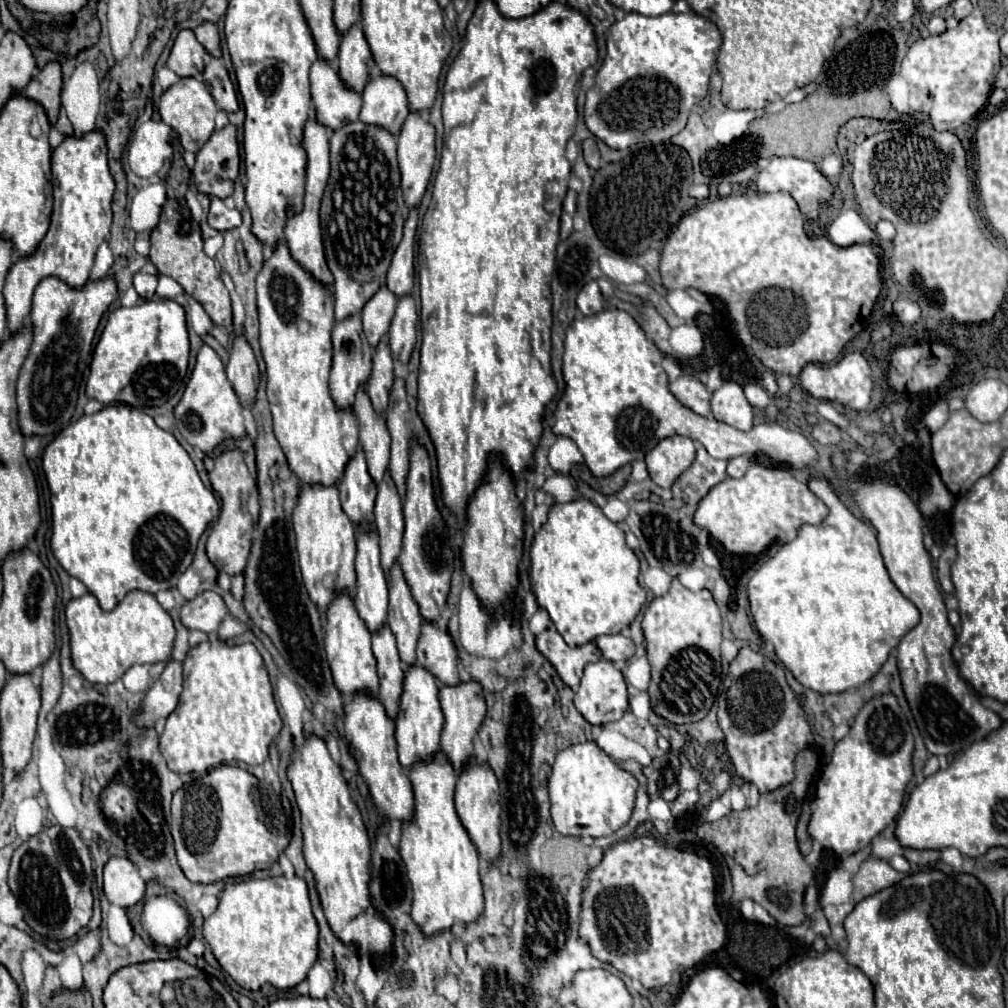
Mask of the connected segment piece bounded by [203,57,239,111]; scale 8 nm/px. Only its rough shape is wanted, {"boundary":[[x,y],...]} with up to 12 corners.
{"boundary":[[211,57],[205,79],[223,111],[239,109],[223,59]]}

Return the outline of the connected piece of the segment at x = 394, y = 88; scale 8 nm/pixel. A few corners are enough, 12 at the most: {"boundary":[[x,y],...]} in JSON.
{"boundary":[[371,75],[359,119],[397,137],[409,103],[393,77]]}

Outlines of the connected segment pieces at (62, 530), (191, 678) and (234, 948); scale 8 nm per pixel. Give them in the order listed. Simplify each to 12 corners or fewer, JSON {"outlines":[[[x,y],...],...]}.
{"outlines":[[[131,405],[43,453],[51,551],[103,611],[173,589],[219,515]],[[253,643],[189,649],[159,751],[175,773],[267,759],[281,717]],[[227,883],[203,937],[251,991],[317,961],[307,883]]]}

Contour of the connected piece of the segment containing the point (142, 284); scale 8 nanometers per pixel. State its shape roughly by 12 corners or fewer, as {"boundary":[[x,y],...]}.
{"boundary":[[139,271],[133,287],[143,299],[155,295],[157,277]]}

